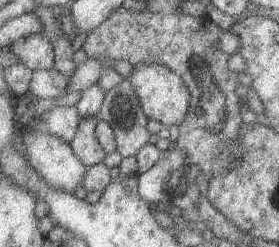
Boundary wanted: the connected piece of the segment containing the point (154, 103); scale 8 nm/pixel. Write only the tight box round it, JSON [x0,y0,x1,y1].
[129,63,193,128]

